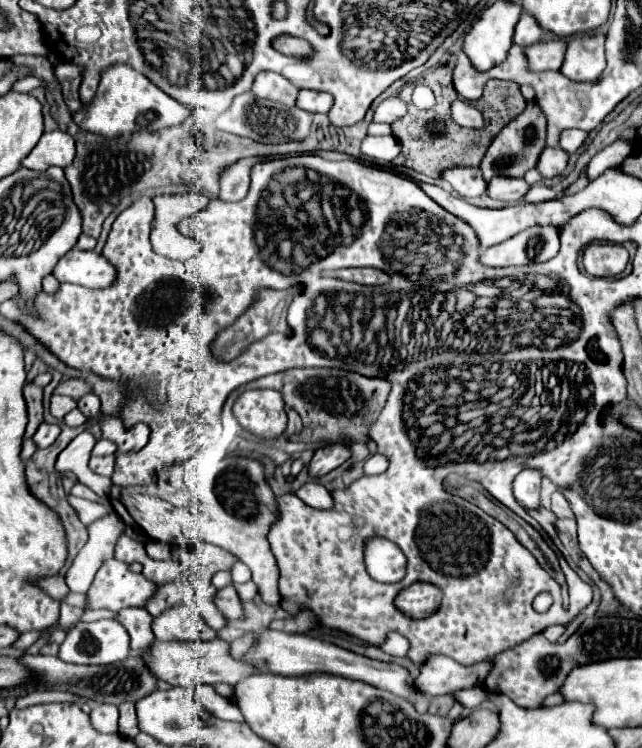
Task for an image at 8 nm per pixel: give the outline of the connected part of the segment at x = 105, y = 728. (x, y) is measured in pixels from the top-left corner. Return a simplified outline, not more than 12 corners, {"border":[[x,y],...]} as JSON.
{"border":[[96,704],[90,714],[98,732],[118,732],[118,708]]}

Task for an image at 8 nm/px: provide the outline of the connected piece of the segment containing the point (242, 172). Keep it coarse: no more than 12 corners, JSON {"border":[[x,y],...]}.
{"border":[[258,158],[232,164],[220,178],[220,198],[240,202],[248,194]]}

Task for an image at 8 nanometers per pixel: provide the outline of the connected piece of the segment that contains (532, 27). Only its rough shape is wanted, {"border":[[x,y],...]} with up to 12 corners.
{"border":[[522,10],[514,42],[532,46],[540,40],[542,28]]}

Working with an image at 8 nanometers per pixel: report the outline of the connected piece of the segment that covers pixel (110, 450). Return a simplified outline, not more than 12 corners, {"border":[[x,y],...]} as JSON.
{"border":[[106,438],[94,446],[92,456],[116,452],[116,444]]}

